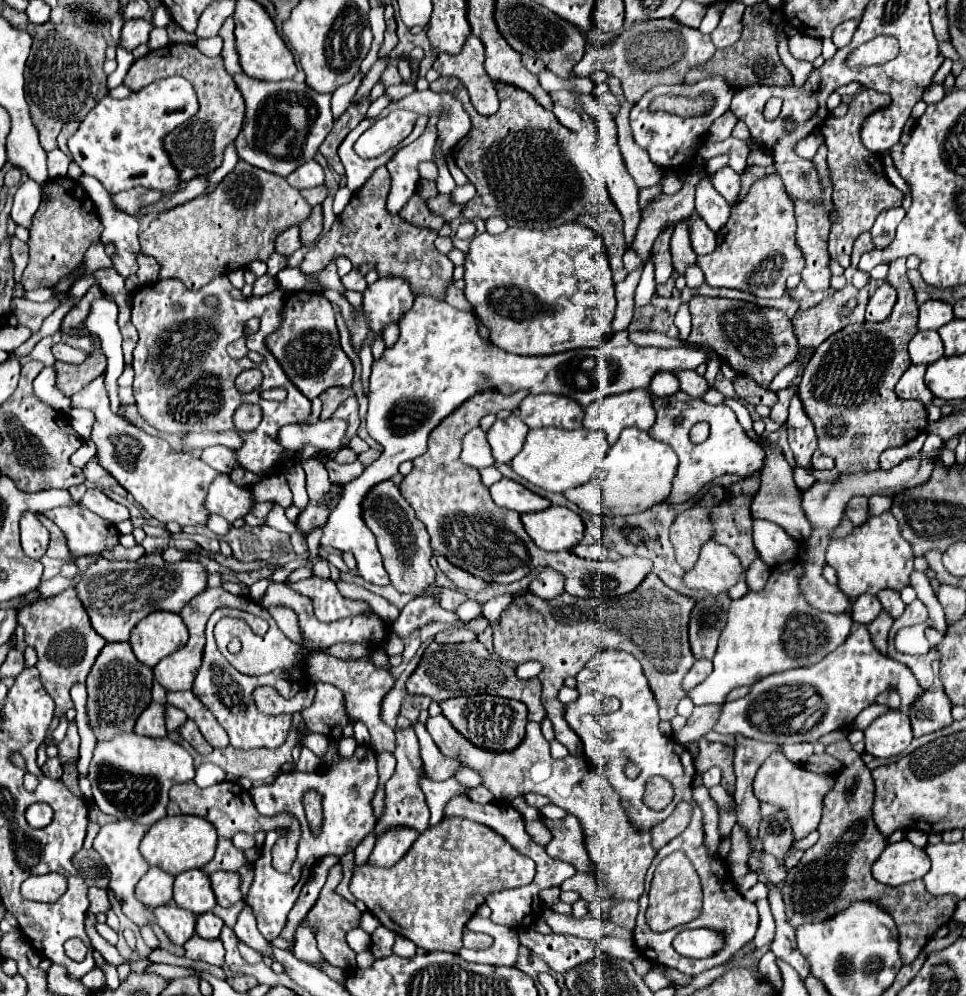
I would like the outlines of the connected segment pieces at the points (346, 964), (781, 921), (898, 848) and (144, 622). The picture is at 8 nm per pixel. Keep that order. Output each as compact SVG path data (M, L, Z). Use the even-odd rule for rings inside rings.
M336 864L330 868L328 872L328 880L316 900L316 904L312 906L312 910L306 914L302 926L316 926L316 942L318 942L318 950L322 952L322 956L332 964L332 966L338 966L342 970L350 970L350 968L356 968L356 952L348 946L346 942L346 934L358 926L358 918L360 918L360 910L350 904L346 898L342 898L340 894L336 894L336 886L338 882L342 880L342 866Z
M770 890L768 900L770 900L770 908L772 908L772 914L774 914L774 920L776 920L776 936L774 936L774 942L772 942L772 952L776 954L776 958L788 962L798 972L800 978L806 978L810 974L810 966L808 966L806 958L796 950L794 928L786 922L782 894Z
M908 840L888 844L886 850L872 866L876 880L888 886L900 886L922 878L930 870L930 858L918 846Z
M152 612L142 618L130 636L130 644L142 664L154 668L164 656L180 650L188 640L182 618L174 612Z

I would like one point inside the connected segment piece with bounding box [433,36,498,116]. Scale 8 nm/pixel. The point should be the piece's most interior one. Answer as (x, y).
(468, 66)

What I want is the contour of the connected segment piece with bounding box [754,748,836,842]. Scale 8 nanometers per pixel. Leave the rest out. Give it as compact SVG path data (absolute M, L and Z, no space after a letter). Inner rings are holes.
M778 748L776 752L772 752L766 758L762 768L758 770L758 774L754 778L754 794L760 802L780 806L780 810L788 814L788 820L790 820L790 826L794 832L794 842L798 842L816 830L816 826L820 822L822 800L824 800L826 792L830 792L830 788L834 788L834 780L836 778L832 774L808 772L802 764L788 760L784 756L782 748Z

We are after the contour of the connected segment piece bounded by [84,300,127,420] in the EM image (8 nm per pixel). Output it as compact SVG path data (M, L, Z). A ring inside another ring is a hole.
M96 300L92 304L90 316L84 322L86 330L90 334L98 334L102 340L102 350L106 354L108 366L106 366L106 388L110 392L111 410L117 416L127 420L124 411L120 410L118 394L118 376L124 370L124 358L122 358L122 334L118 330L118 306L110 300Z

